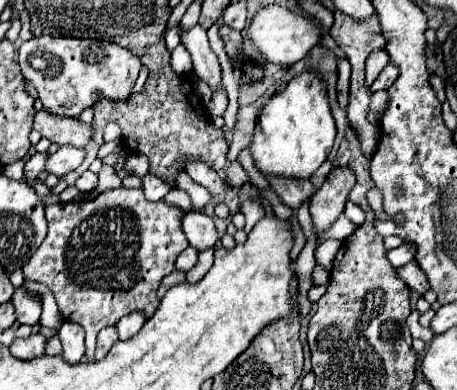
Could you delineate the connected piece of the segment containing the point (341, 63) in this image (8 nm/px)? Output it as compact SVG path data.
M346 57L338 59L338 101L340 107L346 111L350 103L350 63Z

